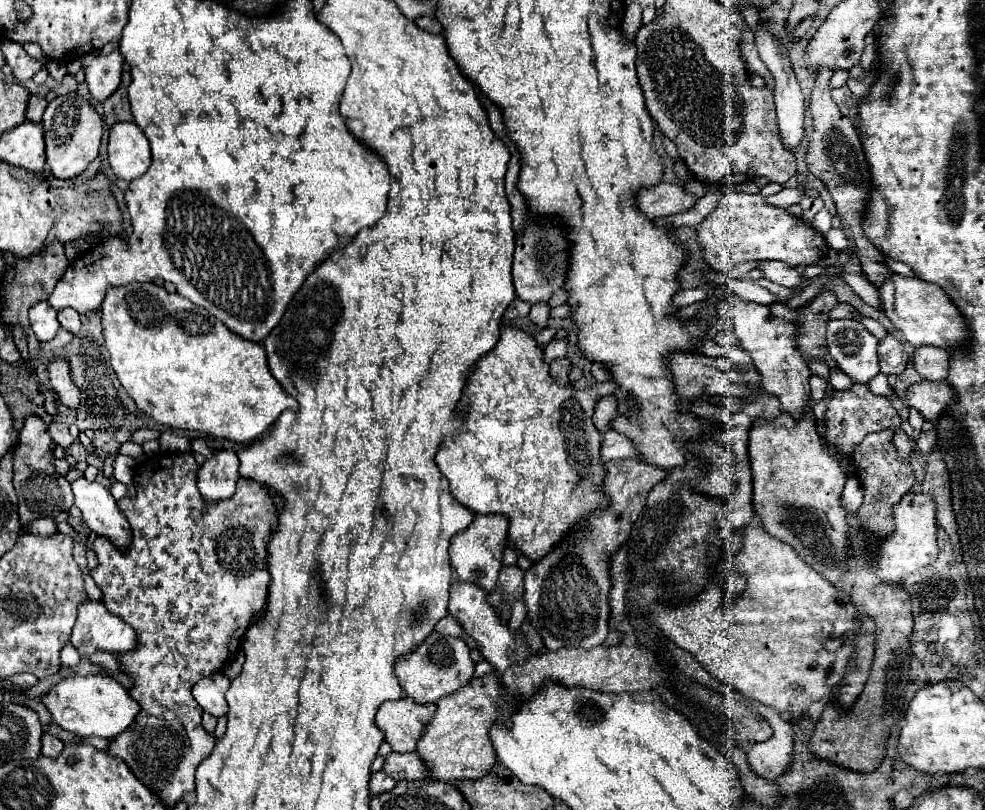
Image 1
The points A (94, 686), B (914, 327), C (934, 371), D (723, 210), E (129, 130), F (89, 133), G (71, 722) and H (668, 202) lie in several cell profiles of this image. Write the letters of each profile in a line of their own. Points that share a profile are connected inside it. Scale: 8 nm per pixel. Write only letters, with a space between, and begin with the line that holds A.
A G
B
C
D
E
F
H

